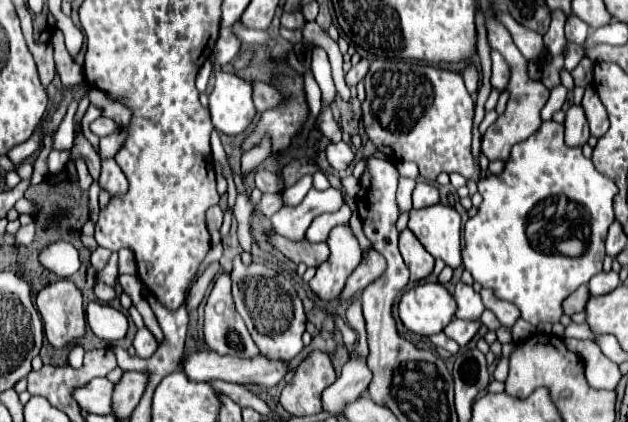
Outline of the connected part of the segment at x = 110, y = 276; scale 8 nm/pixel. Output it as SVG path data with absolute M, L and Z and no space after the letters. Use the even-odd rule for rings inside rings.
M112 254L106 268L100 272L98 280L102 280L104 284L108 286L116 286L116 280L118 280L118 254Z

